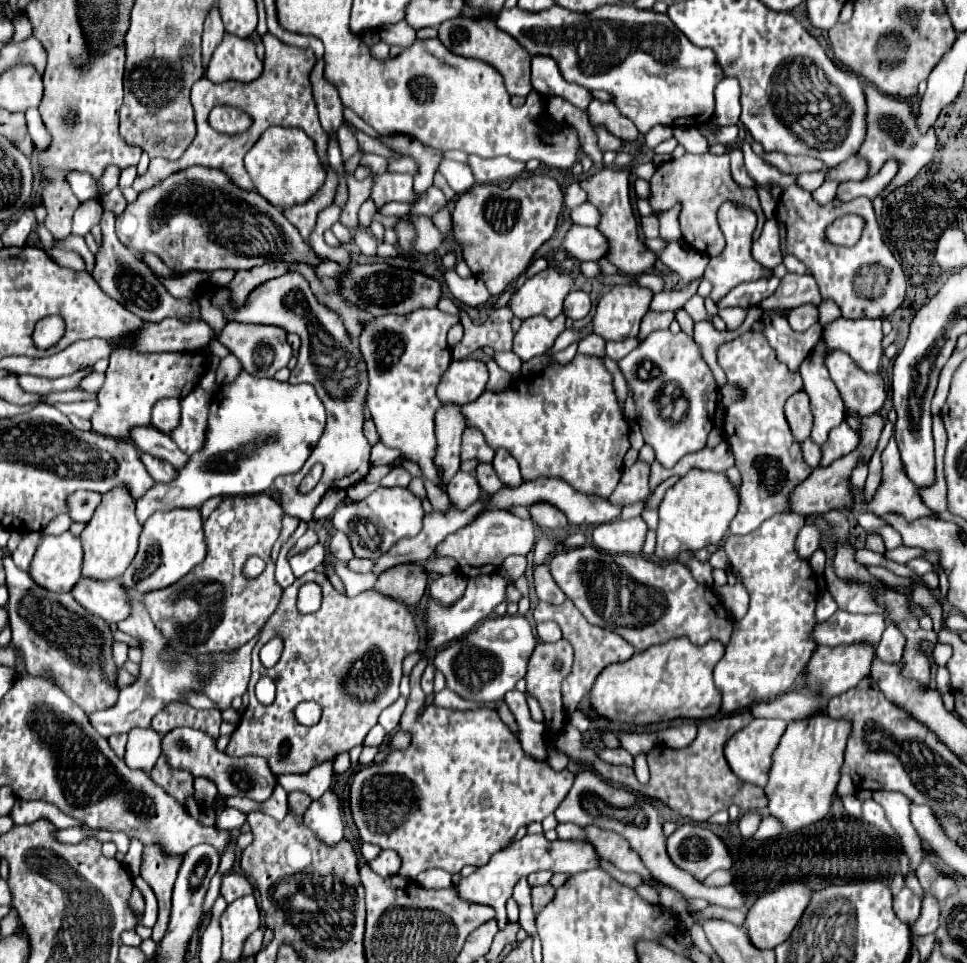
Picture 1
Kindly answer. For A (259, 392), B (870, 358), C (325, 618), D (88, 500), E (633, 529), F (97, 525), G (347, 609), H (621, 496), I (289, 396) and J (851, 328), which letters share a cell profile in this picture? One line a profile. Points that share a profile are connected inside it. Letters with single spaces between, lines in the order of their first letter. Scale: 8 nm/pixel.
A I
B J
C G
D
E
F
H

